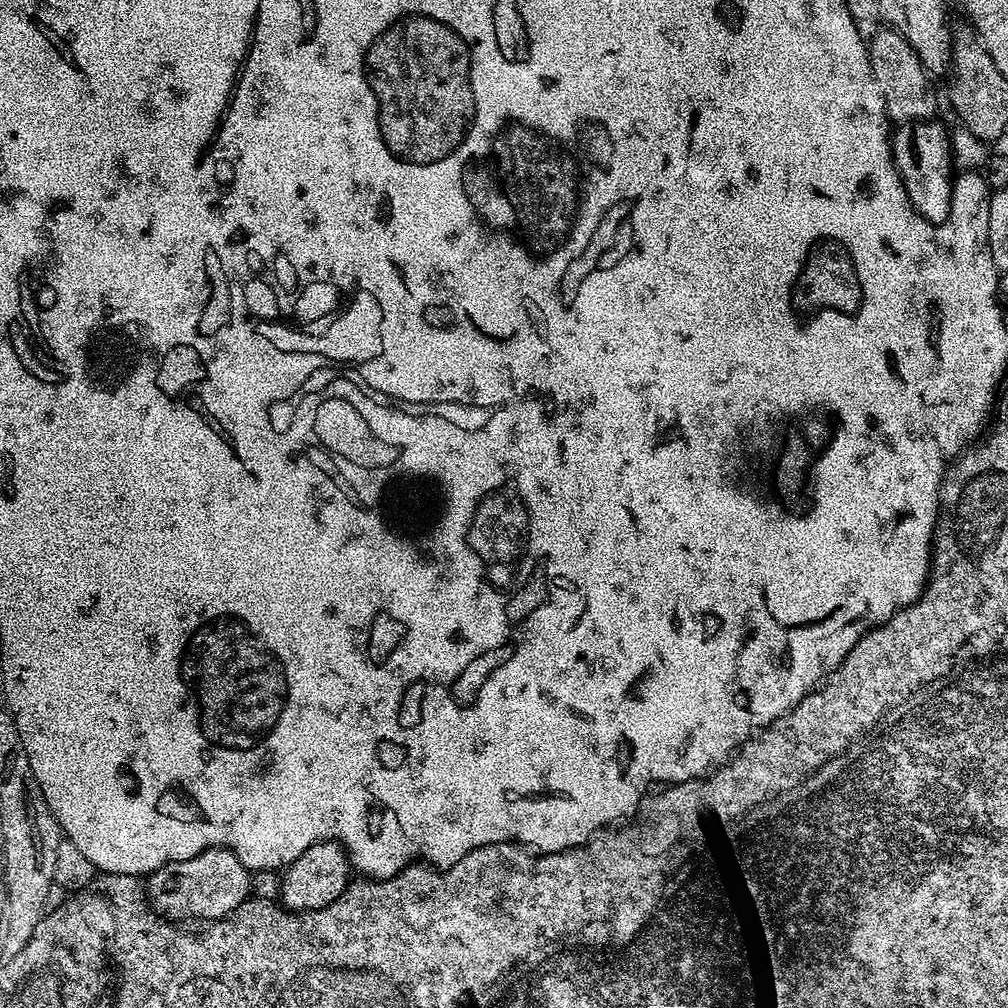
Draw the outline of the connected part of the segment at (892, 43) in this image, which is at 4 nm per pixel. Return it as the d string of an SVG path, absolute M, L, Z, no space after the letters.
M881 27L871 37L868 57L889 121L910 124L917 120L931 120L937 115L933 77L922 66L918 54L914 54L914 46L910 46L910 42L906 42L906 38L902 38L895 28Z

